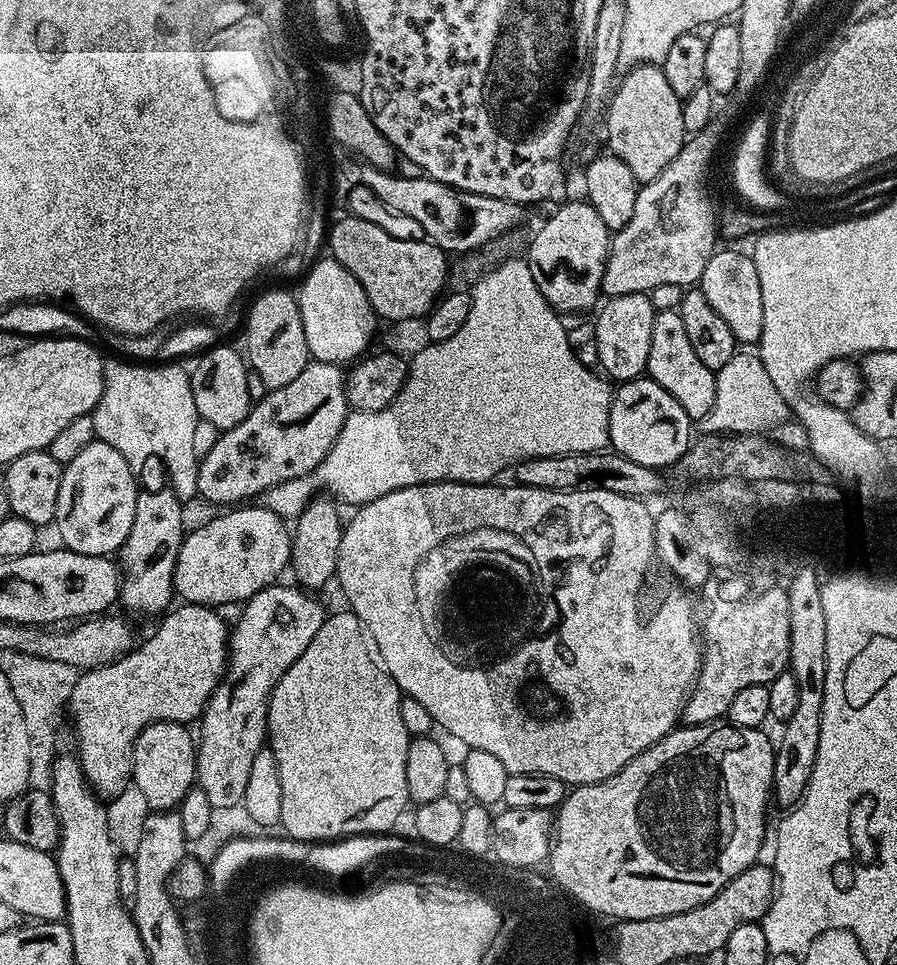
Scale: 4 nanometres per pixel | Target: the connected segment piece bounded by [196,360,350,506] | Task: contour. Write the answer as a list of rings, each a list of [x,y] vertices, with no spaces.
[[[312,360],[294,382],[287,383],[281,389],[268,390],[261,400],[253,403],[252,409],[244,415],[242,422],[238,422],[238,426],[223,429],[219,433],[213,448],[202,457],[196,487],[199,499],[217,506],[236,506],[251,501],[248,500],[251,496],[263,497],[282,482],[311,476],[322,458],[330,454],[348,417],[350,409],[345,383],[346,372],[341,365]]]

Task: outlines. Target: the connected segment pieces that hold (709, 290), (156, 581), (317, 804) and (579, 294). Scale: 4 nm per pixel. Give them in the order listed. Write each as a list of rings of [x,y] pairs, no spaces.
[[[728,246],[725,252],[723,250],[713,252],[710,262],[706,262],[706,270],[702,270],[698,286],[702,294],[706,294],[710,306],[714,306],[714,310],[726,321],[726,326],[730,326],[730,334],[734,334],[737,345],[756,346],[759,345],[762,334],[762,282],[758,282],[758,270],[751,255],[747,251],[735,252],[732,248],[735,247]]]
[[[170,488],[137,493],[134,523],[118,553],[122,573],[119,603],[136,614],[163,615],[171,607],[172,596],[174,600],[173,572],[186,535],[182,505]]]
[[[351,610],[333,611],[331,615],[325,619],[322,630],[318,630],[318,634],[314,634],[314,638],[310,642],[310,646],[306,646],[306,650],[302,650],[300,657],[294,662],[294,666],[290,666],[290,670],[286,670],[286,674],[282,674],[282,678],[274,686],[272,696],[268,699],[268,734],[266,737],[267,747],[271,748],[274,758],[278,762],[278,778],[282,778],[282,818],[280,824],[289,837],[295,840],[304,840],[309,842],[333,842],[341,838],[351,836],[362,836],[365,834],[384,834],[396,824],[396,819],[404,812],[404,807],[409,807],[410,801],[408,791],[406,790],[406,750],[408,749],[408,741],[410,739],[406,725],[402,722],[402,710],[400,709],[400,701],[402,693],[400,688],[395,684],[394,678],[390,678],[390,674],[385,670],[383,664],[380,663],[377,653],[374,651],[373,645],[370,643],[369,637],[365,633],[363,622],[361,622],[355,613]]]
[[[579,199],[559,205],[561,208],[537,230],[536,237],[533,238],[532,245],[526,253],[530,274],[534,274],[534,282],[538,282],[538,290],[542,290],[542,298],[546,298],[546,302],[550,302],[550,306],[561,314],[584,312],[596,299],[601,299],[600,283],[604,267],[608,265],[610,233],[606,222],[602,222],[598,210],[594,210],[594,206],[588,203],[587,199]]]

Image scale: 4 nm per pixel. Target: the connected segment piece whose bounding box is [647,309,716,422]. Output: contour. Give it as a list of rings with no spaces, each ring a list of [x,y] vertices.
[[[677,309],[657,311],[654,318],[654,330],[650,333],[650,358],[647,375],[666,394],[674,394],[678,406],[686,410],[693,422],[699,422],[704,415],[710,413],[714,403],[716,373],[710,371],[694,354],[694,346],[690,346],[690,337],[686,335],[686,326],[682,323]]]

